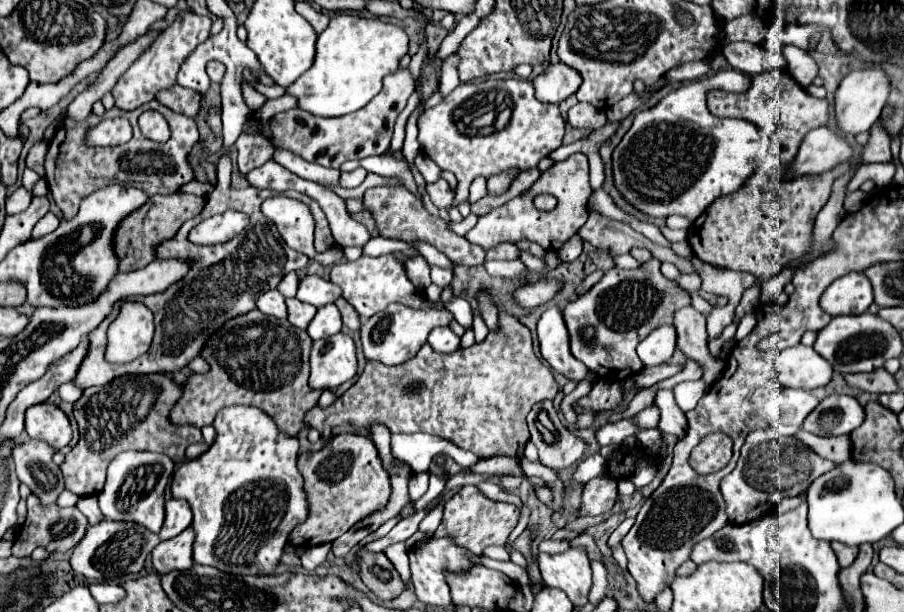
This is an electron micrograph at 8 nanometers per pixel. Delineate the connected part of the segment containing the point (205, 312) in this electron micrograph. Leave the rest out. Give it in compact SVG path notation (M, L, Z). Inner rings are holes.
M224 154L218 162L218 184L212 190L212 194L206 198L204 210L198 216L186 220L182 224L182 228L178 230L178 234L174 234L172 238L154 246L156 258L190 260L190 268L184 278L174 282L164 292L146 296L146 306L150 306L150 310L154 312L154 322L156 322L156 332L154 332L150 350L142 358L138 358L130 364L108 364L104 360L106 328L108 328L110 320L114 320L114 316L118 314L118 308L114 306L112 314L106 316L100 322L100 326L88 334L90 346L88 346L86 358L82 360L78 374L74 378L74 384L80 390L110 384L112 380L126 376L126 374L170 374L170 372L186 368L194 358L198 358L202 354L202 348L206 346L206 342L218 328L222 328L228 320L254 310L256 298L262 292L266 292L268 288L274 290L288 270L300 270L300 268L308 266L310 258L306 254L300 254L300 252L292 250L290 246L286 246L282 236L278 234L274 222L266 220L264 214L262 214L262 228L260 228L260 204L266 198L274 196L274 192L258 190L258 188L236 190L230 184L230 174L232 174L232 160L230 160L230 154ZM230 208L246 212L250 216L254 244L244 242L248 230L242 232L240 236L236 236L234 240L230 240L226 244L218 244L218 246L196 246L196 244L188 242L186 236L194 224L200 224L200 220L206 220L214 214L220 214L222 210L230 210Z

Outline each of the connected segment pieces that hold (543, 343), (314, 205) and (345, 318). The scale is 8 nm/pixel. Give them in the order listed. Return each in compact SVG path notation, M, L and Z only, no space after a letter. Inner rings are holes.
M558 306L548 308L538 320L538 340L542 358L568 380L588 380L592 386L596 384L596 374L586 368L580 360L576 360L568 348L568 332L562 320L562 312Z
M294 192L294 198L296 200L302 200L304 204L310 206L312 214L314 214L314 220L316 220L316 240L314 240L314 246L316 246L316 252L326 252L330 248L334 248L334 238L332 238L332 232L330 232L330 224L328 224L328 218L324 214L324 210L320 208L320 204L310 198L310 196L304 196L300 192Z
M340 298L340 300L336 302L336 306L338 306L340 314L342 314L342 322L344 322L344 326L348 326L350 330L360 330L362 322L360 322L358 312L356 312L344 298Z

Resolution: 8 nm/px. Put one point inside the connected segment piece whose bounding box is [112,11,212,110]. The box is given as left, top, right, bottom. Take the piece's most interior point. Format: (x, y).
(157, 68)

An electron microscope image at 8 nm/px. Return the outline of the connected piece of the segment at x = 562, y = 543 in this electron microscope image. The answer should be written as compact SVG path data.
M544 540L540 542L538 550L539 552L545 552L550 555L560 554L560 552L566 552L570 548L570 542L568 540Z

